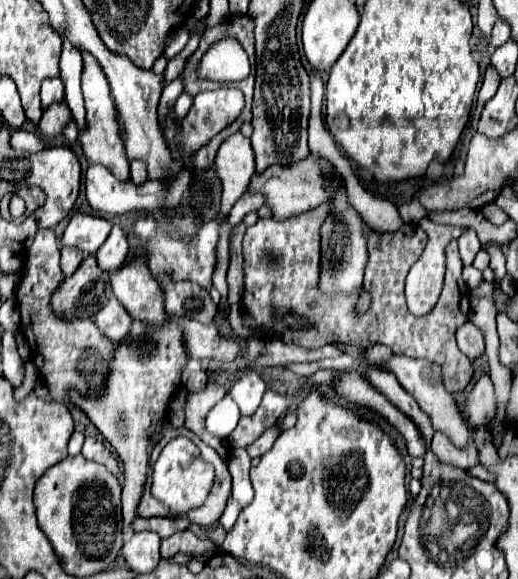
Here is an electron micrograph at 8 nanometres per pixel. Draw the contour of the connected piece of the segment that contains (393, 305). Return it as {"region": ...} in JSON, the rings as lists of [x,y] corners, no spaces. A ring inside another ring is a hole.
{"region":[[[321,204],[313,210],[307,210],[303,214],[297,214],[295,218],[287,218],[283,222],[273,222],[271,218],[259,218],[259,222],[255,226],[249,226],[245,232],[245,240],[243,240],[243,256],[245,256],[245,292],[243,292],[243,306],[247,308],[247,312],[255,318],[257,326],[269,332],[277,332],[285,342],[293,342],[299,344],[303,348],[321,348],[325,344],[331,342],[333,338],[339,338],[341,342],[347,344],[365,344],[365,334],[369,336],[369,340],[373,344],[383,344],[389,346],[393,350],[393,354],[403,354],[403,356],[411,356],[411,358],[427,358],[433,362],[439,362],[443,368],[443,384],[447,388],[447,392],[463,392],[465,386],[471,382],[473,378],[473,366],[471,362],[459,352],[457,342],[455,342],[455,332],[459,326],[463,326],[469,320],[469,288],[461,278],[461,258],[459,258],[459,250],[457,250],[457,242],[449,242],[447,246],[447,274],[445,274],[445,286],[441,292],[441,300],[437,302],[437,306],[427,314],[427,316],[413,316],[407,310],[405,304],[405,276],[409,272],[409,268],[417,262],[417,254],[423,252],[425,242],[427,242],[427,234],[415,226],[415,224],[403,224],[399,232],[375,232],[369,226],[365,226],[365,234],[367,234],[367,250],[369,250],[369,260],[367,260],[367,272],[365,272],[365,282],[359,290],[351,292],[351,294],[343,294],[343,292],[335,292],[335,294],[325,294],[319,290],[319,260],[321,260],[321,236],[319,236],[319,228],[325,222],[325,216],[331,214],[331,206],[329,204]],[[267,254],[275,254],[275,258],[267,258]],[[361,290],[367,290],[371,294],[371,306],[365,312],[357,312],[357,302],[361,296]],[[293,310],[297,316],[307,320],[307,330],[303,330],[301,334],[297,332],[297,336],[289,336],[289,330],[281,324],[281,316],[285,312]]]}

